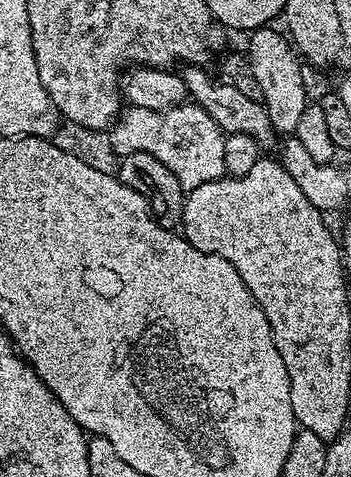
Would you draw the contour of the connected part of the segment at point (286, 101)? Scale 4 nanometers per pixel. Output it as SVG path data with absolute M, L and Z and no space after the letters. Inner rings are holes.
M268 25L250 32L251 44L245 48L245 56L249 65L253 67L258 84L261 85L262 104L267 108L272 128L276 132L293 133L301 121L301 113L305 113L309 102L307 83L303 80L304 64L290 38L282 30L279 32L274 31L275 29L274 26Z

